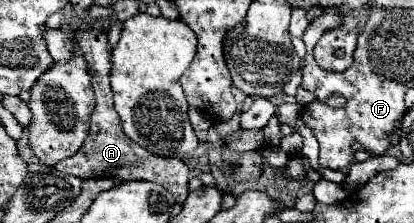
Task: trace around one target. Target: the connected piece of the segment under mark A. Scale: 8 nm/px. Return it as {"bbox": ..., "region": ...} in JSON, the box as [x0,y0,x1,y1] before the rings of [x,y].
{"bbox":[55,29,189,205],"region":[[[89,29],[77,31],[77,39],[79,45],[83,47],[83,55],[89,61],[89,71],[91,71],[91,85],[95,91],[95,111],[91,117],[91,127],[87,131],[85,143],[83,147],[69,159],[65,159],[63,163],[57,163],[55,169],[67,175],[75,175],[75,177],[109,177],[109,179],[119,179],[119,181],[131,181],[131,179],[143,179],[143,181],[153,181],[157,185],[163,185],[173,197],[175,201],[181,205],[185,203],[189,189],[189,167],[185,161],[177,159],[177,157],[155,157],[153,153],[147,153],[147,149],[143,149],[141,145],[135,145],[131,139],[125,137],[121,125],[119,125],[119,115],[115,113],[113,107],[113,93],[111,93],[111,85],[109,85],[109,71],[111,71],[111,55],[109,55],[109,47],[107,47],[107,37]]]}

